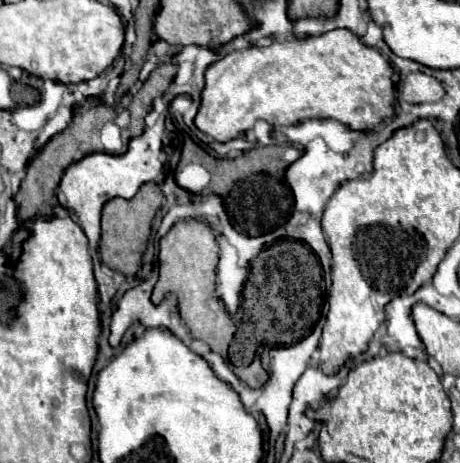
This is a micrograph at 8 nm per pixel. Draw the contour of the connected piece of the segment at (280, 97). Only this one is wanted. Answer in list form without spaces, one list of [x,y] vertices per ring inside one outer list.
[[[330,30],[322,36],[316,36],[316,38],[302,38],[302,40],[284,40],[284,42],[272,42],[270,46],[250,46],[248,50],[238,50],[238,52],[232,52],[228,56],[222,56],[220,60],[216,60],[214,64],[208,66],[206,70],[206,84],[204,84],[204,90],[202,90],[202,102],[200,102],[200,108],[198,108],[198,114],[194,118],[194,124],[198,126],[200,132],[204,132],[206,136],[214,138],[216,142],[228,142],[228,140],[234,140],[238,138],[240,134],[248,132],[254,128],[256,120],[266,120],[270,126],[294,126],[294,124],[300,124],[300,122],[308,122],[308,120],[324,120],[324,118],[330,118],[330,120],[336,120],[336,122],[342,122],[346,124],[348,128],[352,130],[372,130],[380,124],[382,118],[386,116],[392,116],[394,114],[394,102],[396,102],[396,96],[394,96],[394,82],[392,82],[392,68],[388,64],[388,60],[374,48],[368,48],[360,42],[360,38],[356,34],[352,34],[350,30]]]

